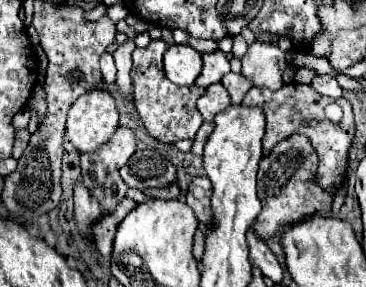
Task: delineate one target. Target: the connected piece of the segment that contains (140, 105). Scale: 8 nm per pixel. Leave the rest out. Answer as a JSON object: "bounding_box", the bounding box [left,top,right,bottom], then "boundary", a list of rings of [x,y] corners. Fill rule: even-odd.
{"bounding_box":[131,40,203,142],"boundary":[[[151,40],[147,48],[135,48],[133,52],[133,68],[131,68],[131,80],[133,80],[133,96],[135,96],[135,108],[141,116],[143,126],[147,132],[157,138],[159,142],[177,142],[177,140],[193,140],[195,132],[199,130],[203,116],[199,114],[195,102],[203,96],[203,88],[199,86],[175,86],[165,78],[163,72],[163,54],[167,50],[167,44],[163,40]]]}

